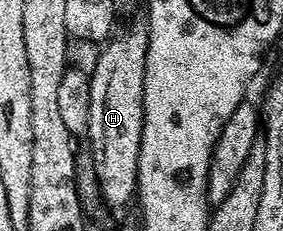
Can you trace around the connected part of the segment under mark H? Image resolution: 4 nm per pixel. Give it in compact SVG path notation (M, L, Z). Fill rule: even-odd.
M139 19L128 29L119 31L98 50L96 63L89 73L91 86L88 129L85 134L86 140L91 140L89 154L95 165L100 195L112 210L123 209L130 201L132 204L137 193L143 131L145 59L149 47L146 20Z

